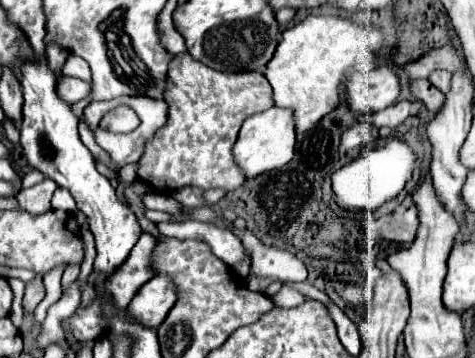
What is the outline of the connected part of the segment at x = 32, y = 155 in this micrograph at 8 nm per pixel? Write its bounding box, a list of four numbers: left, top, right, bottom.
[21,56,141,286]

